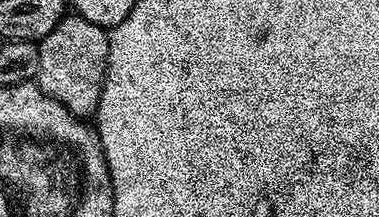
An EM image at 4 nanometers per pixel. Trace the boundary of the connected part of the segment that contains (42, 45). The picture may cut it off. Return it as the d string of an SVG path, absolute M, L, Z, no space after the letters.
M66 16L46 38L41 39L36 52L35 82L43 93L61 102L82 120L88 119L88 114L89 117L96 115L105 74L109 71L109 36L106 27L91 24L91 20L80 16Z

